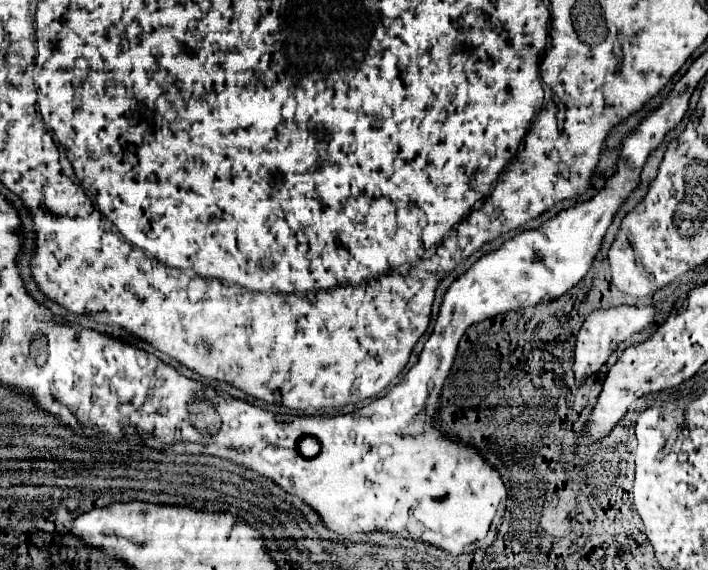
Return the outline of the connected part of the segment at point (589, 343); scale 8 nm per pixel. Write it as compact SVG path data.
M620 305L620 307L610 307L610 309L600 309L600 311L590 313L578 333L578 341L576 341L576 349L574 349L572 369L574 369L576 381L584 381L590 375L598 373L600 367L608 361L608 357L632 335L644 331L652 323L652 319L654 319L654 309L650 305L646 305L646 307Z

